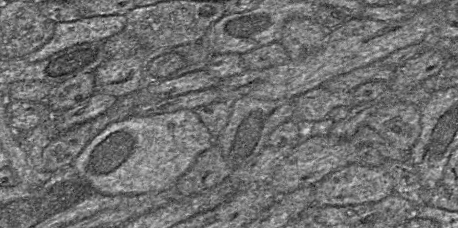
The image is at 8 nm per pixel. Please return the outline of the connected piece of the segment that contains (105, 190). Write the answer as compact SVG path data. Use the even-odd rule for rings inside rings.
M194 110L150 116L132 116L109 124L98 133L75 158L73 167L91 187L103 195L139 195L173 188L197 157L214 144L214 138Z

